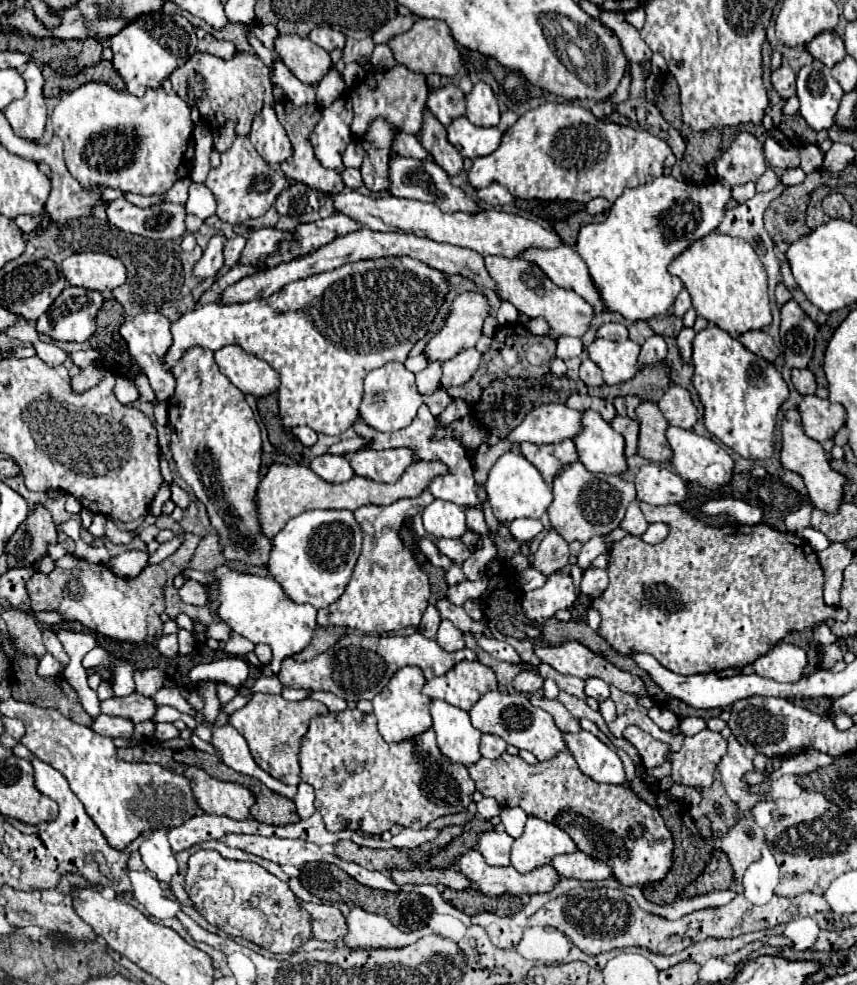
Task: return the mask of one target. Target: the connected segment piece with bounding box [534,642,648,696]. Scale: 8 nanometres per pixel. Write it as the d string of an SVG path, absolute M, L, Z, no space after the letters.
M564 642L560 646L536 646L534 654L544 662L550 664L560 674L578 676L578 678L602 678L604 682L616 686L622 692L634 694L634 696L646 696L644 682L614 664L606 662L602 656L594 654L580 642Z

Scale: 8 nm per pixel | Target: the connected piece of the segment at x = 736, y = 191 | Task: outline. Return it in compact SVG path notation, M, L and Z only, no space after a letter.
M746 182L746 184L742 184L742 186L734 186L734 188L732 188L732 198L734 198L736 202L746 202L746 200L750 200L754 194L756 194L754 182Z

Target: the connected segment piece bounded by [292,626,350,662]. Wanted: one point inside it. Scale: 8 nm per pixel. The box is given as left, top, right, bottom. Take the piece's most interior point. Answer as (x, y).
(324, 636)

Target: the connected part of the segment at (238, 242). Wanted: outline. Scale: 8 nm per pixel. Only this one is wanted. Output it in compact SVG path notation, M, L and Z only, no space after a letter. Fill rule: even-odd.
M234 236L232 240L226 240L224 250L222 250L222 254L224 254L224 264L226 264L226 266L232 268L232 266L238 264L238 258L240 258L240 252L242 252L244 244L246 244L246 238L244 238L244 236Z

